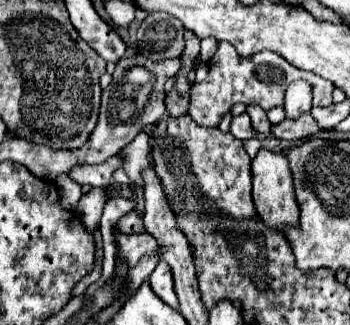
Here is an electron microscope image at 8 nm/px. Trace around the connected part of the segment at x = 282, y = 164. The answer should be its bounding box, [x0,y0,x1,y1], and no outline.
[252,149,298,231]

